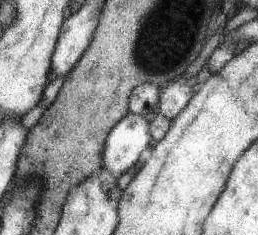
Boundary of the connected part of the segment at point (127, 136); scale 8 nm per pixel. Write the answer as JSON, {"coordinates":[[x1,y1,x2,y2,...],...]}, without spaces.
{"coordinates":[[135,113,125,115,108,132,102,167,117,178,139,161,139,153,147,148,150,138,148,118]]}

